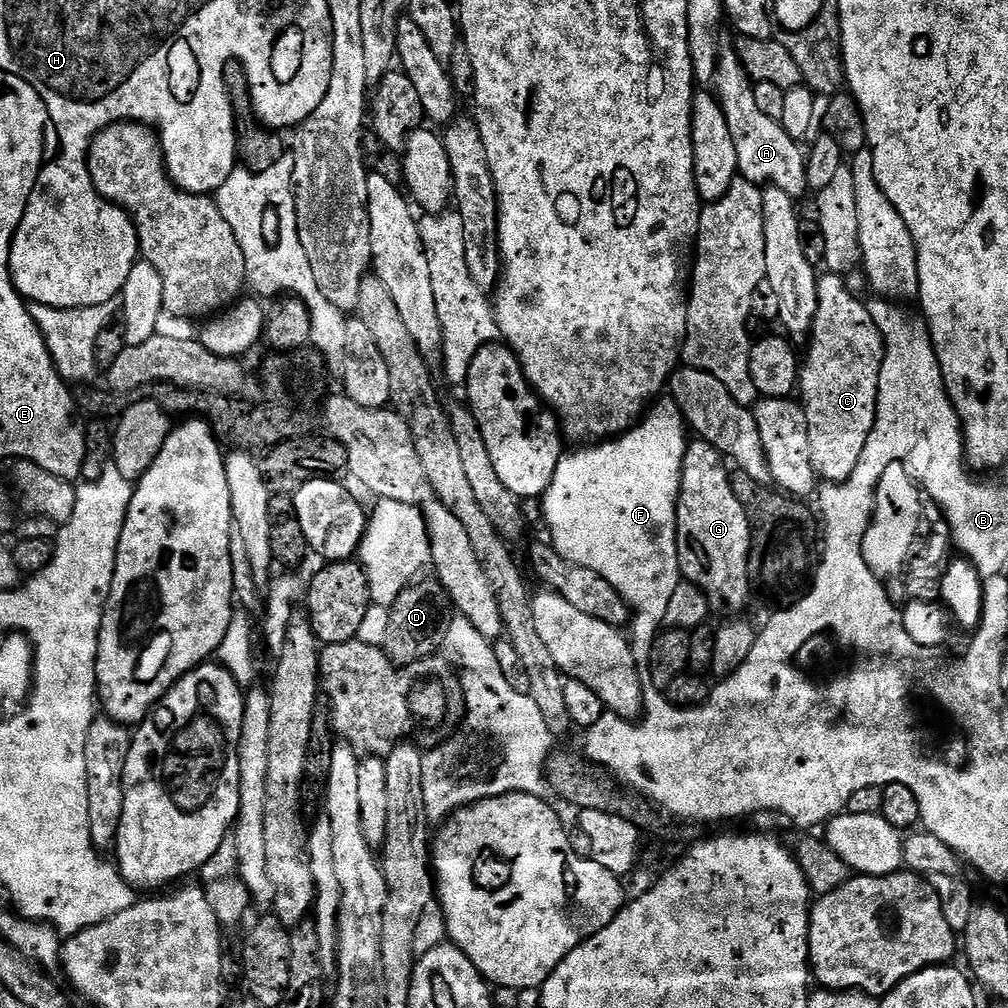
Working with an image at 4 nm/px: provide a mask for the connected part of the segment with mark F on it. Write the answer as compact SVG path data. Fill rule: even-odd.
M671 398L664 399L653 403L647 409L643 419L633 424L627 432L621 432L615 438L608 438L603 442L593 443L591 446L581 447L584 448L581 452L572 452L569 456L568 453L561 455L558 466L554 470L554 478L542 497L544 520L548 523L548 532L552 535L550 543L556 549L556 553L562 558L566 558L572 564L594 570L594 574L602 574L602 578L606 578L606 582L610 582L610 586L614 586L614 590L618 590L618 594L622 594L622 598L630 606L632 611L630 616L630 629L632 628L632 636L630 632L630 648L637 661L640 662L648 660L652 644L656 641L656 637L661 631L666 618L666 606L670 606L670 598L674 595L674 590L678 590L678 586L682 582L680 563L678 562L678 546L676 545L676 499L680 497L680 475L684 465L684 451L688 449L690 440L689 437L684 437L686 425L679 406Z

